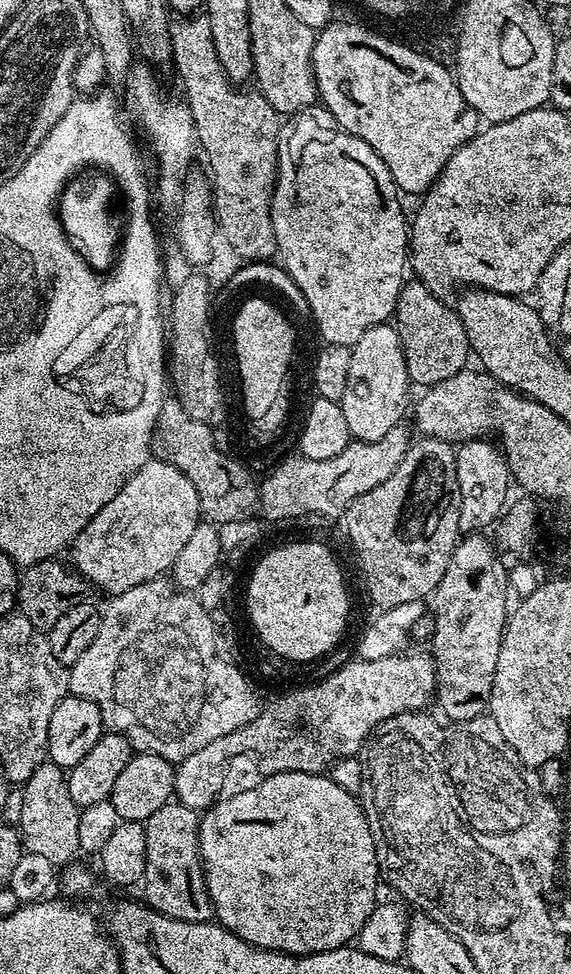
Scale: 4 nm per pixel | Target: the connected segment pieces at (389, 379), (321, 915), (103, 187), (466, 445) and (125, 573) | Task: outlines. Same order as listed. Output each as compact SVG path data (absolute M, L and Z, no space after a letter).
M388 322L366 330L366 334L351 345L351 350L346 394L338 403L342 414L346 414L346 426L350 426L353 437L374 442L405 419L404 407L408 404L410 389L406 358L402 354L402 342L395 327Z
M283 772L265 778L261 784L233 796L224 796L200 816L200 859L204 861L204 881L212 899L212 911L220 927L266 952L287 952L289 956L309 956L312 952L329 952L343 948L359 937L366 918L378 903L378 873L374 838L364 816L361 801L335 784L327 775L314 772Z
M94 174L84 184L72 184L63 189L58 204L58 215L65 233L79 246L79 253L92 268L107 271L114 262L120 232L108 214L114 194L113 181L104 174Z
M491 439L466 440L456 448L456 481L460 491L458 526L461 533L476 534L487 524L495 525L505 511L510 473L504 453Z
M149 458L126 481L122 490L118 490L118 494L114 494L114 498L110 498L110 502L106 502L106 506L102 506L102 510L98 510L98 514L94 514L94 518L88 520L88 525L73 538L70 545L70 564L91 587L93 584L94 587L108 592L109 597L114 597L167 573L178 554L182 554L182 546L190 542L190 534L194 534L201 522L198 490L194 490L190 478L186 478L182 470L166 462Z

